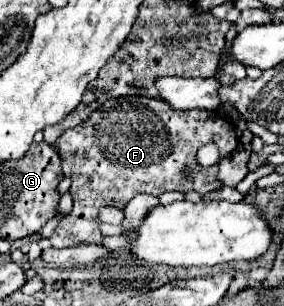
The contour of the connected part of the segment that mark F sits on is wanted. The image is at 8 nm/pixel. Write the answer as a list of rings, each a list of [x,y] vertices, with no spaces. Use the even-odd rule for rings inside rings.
[[[119,97],[119,99],[105,101],[97,111],[91,113],[91,117],[87,121],[65,131],[57,141],[61,161],[63,161],[63,173],[65,173],[65,177],[69,177],[73,181],[71,189],[69,189],[69,193],[73,195],[73,209],[49,237],[51,245],[59,247],[59,249],[77,247],[81,243],[101,245],[103,233],[99,231],[99,225],[93,223],[93,219],[97,219],[97,215],[99,215],[99,209],[107,207],[107,205],[125,209],[125,205],[137,193],[149,193],[149,195],[159,197],[165,191],[187,193],[193,189],[193,191],[205,195],[209,191],[219,189],[221,187],[221,181],[217,179],[219,165],[205,169],[205,167],[197,165],[197,161],[195,161],[197,149],[201,145],[213,143],[213,141],[219,145],[221,159],[231,155],[239,147],[235,125],[231,121],[227,121],[223,115],[219,115],[217,111],[177,111],[171,105],[167,105],[165,101],[149,99],[149,97]],[[185,167],[189,169],[189,177],[183,175]]]

